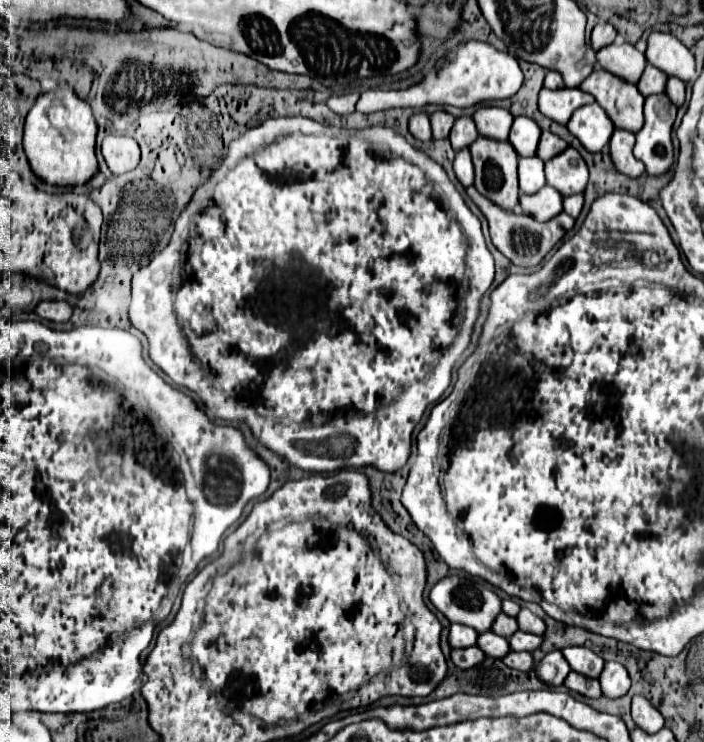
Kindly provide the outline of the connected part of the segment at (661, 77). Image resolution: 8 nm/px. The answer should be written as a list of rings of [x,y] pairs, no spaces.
[[[647,65],[641,81],[637,83],[637,89],[643,97],[651,97],[651,95],[659,95],[665,91],[665,85],[667,85],[667,75],[651,65]]]

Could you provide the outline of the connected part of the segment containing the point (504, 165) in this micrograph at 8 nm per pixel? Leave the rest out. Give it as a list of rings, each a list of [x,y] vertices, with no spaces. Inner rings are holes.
[[[479,137],[471,147],[473,167],[475,167],[475,187],[481,195],[485,195],[489,201],[493,201],[497,207],[505,211],[513,211],[513,207],[519,203],[519,185],[517,185],[517,159],[519,155],[513,151],[509,143],[495,143],[495,139]]]

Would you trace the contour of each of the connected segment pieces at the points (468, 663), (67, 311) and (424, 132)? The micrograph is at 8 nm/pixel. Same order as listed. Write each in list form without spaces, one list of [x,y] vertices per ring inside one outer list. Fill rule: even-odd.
[[[475,645],[475,647],[467,647],[467,649],[453,649],[451,659],[459,669],[471,669],[485,659],[485,653]]]
[[[41,301],[35,309],[35,313],[41,317],[41,319],[49,319],[49,321],[55,321],[55,323],[65,323],[69,321],[71,317],[71,307],[65,303],[65,301]]]
[[[415,113],[409,121],[409,131],[415,139],[419,141],[429,141],[431,139],[431,125],[429,125],[429,117],[425,113]]]

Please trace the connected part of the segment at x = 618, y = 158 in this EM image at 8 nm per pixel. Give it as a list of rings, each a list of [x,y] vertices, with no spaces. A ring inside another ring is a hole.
[[[615,129],[609,141],[609,153],[611,153],[613,167],[631,179],[641,177],[645,173],[645,167],[633,157],[633,143],[635,143],[635,135],[623,129]]]

